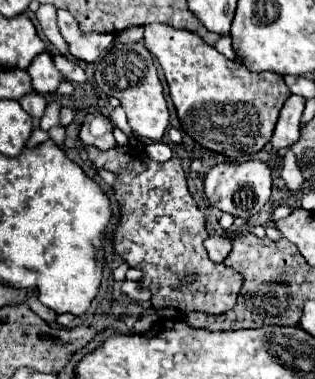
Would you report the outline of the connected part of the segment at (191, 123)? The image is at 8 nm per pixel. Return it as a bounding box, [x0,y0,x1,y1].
[143,24,291,160]

